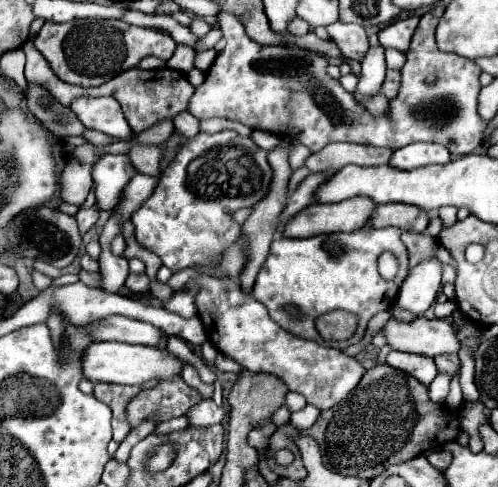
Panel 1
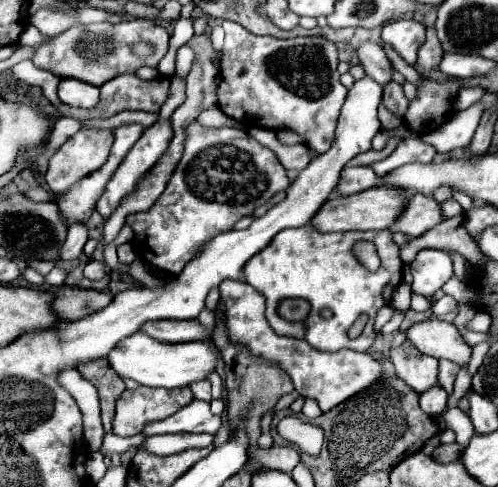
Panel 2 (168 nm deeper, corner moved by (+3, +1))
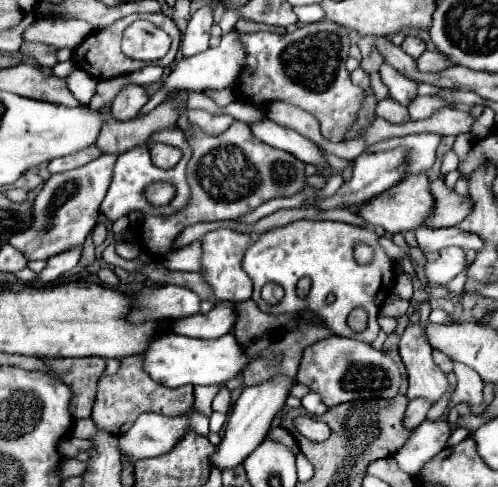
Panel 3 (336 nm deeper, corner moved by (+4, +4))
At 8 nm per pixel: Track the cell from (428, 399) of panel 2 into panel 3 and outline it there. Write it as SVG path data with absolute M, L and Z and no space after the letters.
M412 399L406 409L404 425L410 429L416 429L426 419L426 413L430 411L430 407L432 407L432 403L428 403L428 399Z

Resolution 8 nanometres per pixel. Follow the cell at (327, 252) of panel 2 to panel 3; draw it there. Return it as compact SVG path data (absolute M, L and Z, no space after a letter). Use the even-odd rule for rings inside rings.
M294 221L284 227L270 229L262 233L244 253L242 267L248 273L248 277L254 283L252 299L262 311L268 311L272 315L304 315L312 313L316 315L334 335L338 337L350 337L364 343L372 343L380 331L378 327L378 311L384 305L386 297L392 293L396 273L394 273L394 261L386 255L386 251L378 243L378 235L374 229L358 227L350 223L336 223L336 221ZM364 241L374 245L376 257L370 265L358 265L352 257L352 245ZM300 277L310 277L312 289L306 299L300 299L296 295L296 283ZM266 283L278 283L286 295L282 303L270 307L260 299L260 291ZM334 295L334 301L326 305L326 297ZM354 307L364 307L368 311L368 327L362 333L354 333L346 325L346 317Z

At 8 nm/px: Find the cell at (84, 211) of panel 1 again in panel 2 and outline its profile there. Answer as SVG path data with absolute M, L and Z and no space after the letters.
M71 226L67 232L67 240L59 250L61 260L75 260L83 254L83 246L87 242L87 226Z

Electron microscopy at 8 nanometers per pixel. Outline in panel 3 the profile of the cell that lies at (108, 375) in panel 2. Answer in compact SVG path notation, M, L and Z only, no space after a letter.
M80 357L80 359L46 359L46 361L56 371L56 377L74 391L72 415L76 419L90 417L96 401L100 375L104 375L106 371L106 359Z

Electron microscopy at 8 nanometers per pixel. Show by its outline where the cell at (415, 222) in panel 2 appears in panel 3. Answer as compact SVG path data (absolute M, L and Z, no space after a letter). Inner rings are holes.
M442 179L430 181L430 191L434 197L434 209L432 209L432 215L424 221L424 225L452 227L452 225L458 225L470 213L472 201L460 197L456 191L450 191ZM464 207L466 207L466 215L464 215Z

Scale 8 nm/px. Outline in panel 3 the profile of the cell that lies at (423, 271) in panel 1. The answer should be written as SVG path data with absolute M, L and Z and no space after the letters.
M446 247L438 253L434 261L426 261L424 273L428 283L432 285L446 285L450 279L454 279L466 263L466 253L460 247Z

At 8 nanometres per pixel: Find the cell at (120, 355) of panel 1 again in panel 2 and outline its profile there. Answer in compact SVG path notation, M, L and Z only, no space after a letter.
M137 332L125 340L121 340L109 352L109 364L121 378L131 378L143 386L153 388L183 388L197 380L205 380L217 366L219 350L213 342L181 342L167 344L159 342L145 332Z

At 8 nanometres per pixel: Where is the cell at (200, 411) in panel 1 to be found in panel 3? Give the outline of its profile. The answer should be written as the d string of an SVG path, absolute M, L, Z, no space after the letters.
M194 407L186 413L186 415L178 415L178 417L166 417L160 413L142 413L138 417L138 421L120 435L120 451L130 459L144 459L144 457L156 457L156 455L164 455L170 449L176 447L176 443L188 433L188 431L196 431L198 435L208 435L208 417L200 415L200 411L196 411Z

